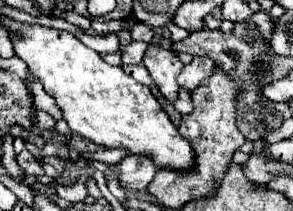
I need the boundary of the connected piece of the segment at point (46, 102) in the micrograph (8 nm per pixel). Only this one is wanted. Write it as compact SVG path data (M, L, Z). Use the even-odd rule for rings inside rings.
M28 73L26 83L28 83L28 87L30 87L32 95L34 95L34 107L36 107L38 111L46 111L46 113L50 113L56 121L60 121L60 119L62 119L62 115L60 115L58 105L54 103L54 99L52 99L50 95L46 95L46 93L44 93L44 87L42 87L38 81L40 81L38 77L34 77L34 75L30 75L30 73Z

